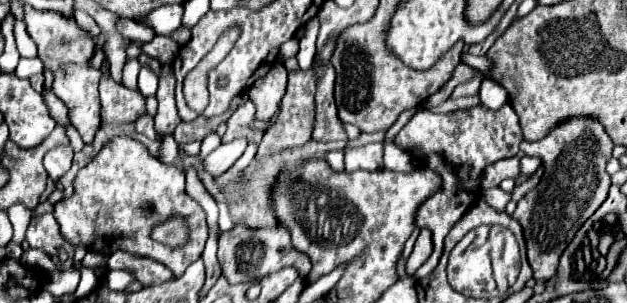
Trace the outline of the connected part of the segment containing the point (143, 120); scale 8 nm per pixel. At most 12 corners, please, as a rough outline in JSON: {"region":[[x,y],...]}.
{"region":[[148,114],[138,116],[136,128],[150,140],[156,140],[154,120]]}

